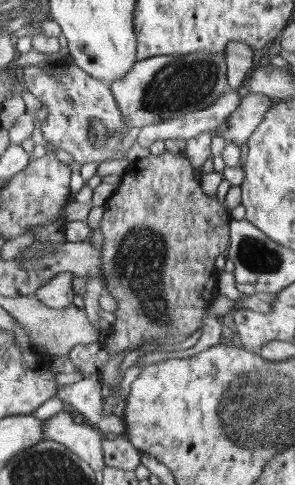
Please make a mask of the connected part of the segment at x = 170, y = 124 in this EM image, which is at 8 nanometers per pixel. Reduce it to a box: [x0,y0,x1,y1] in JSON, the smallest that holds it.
[136,88,241,148]

